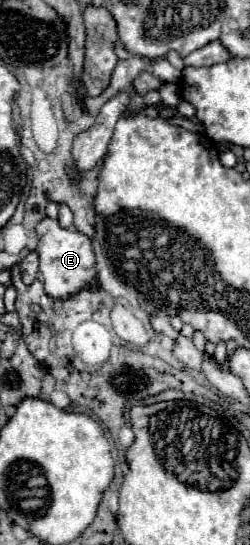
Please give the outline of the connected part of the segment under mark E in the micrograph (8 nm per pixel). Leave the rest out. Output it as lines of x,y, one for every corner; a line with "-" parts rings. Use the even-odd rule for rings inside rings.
41,219
37,223
37,237
39,237
39,273
45,283
45,291
51,297
67,297
77,293
83,287
93,287
95,277
95,253
91,247
89,237
75,229
63,229
57,219

